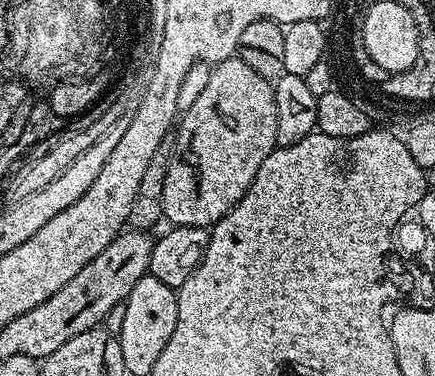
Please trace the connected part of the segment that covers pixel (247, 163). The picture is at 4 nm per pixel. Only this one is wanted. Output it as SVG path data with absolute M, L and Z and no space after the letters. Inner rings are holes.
M239 56L228 57L225 61L218 61L212 66L213 69L209 73L209 78L205 81L205 86L197 93L197 98L189 105L189 110L182 112L179 117L179 124L175 129L175 140L173 143L173 154L169 160L167 167L167 179L163 181L163 199L161 200L161 212L164 220L170 226L182 225L183 227L203 227L209 229L223 220L230 211L239 203L239 199L243 199L243 195L251 187L251 183L255 179L255 175L259 171L259 167L263 167L263 159L267 159L267 155L271 155L273 150L278 148L275 139L275 95L273 94L273 81L270 78L259 75L257 71L247 67L247 63L243 63L243 59Z

